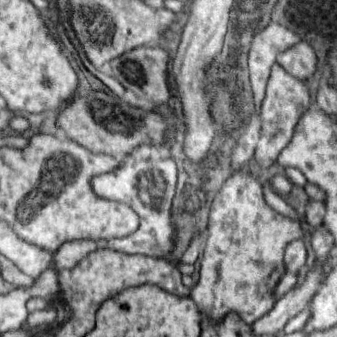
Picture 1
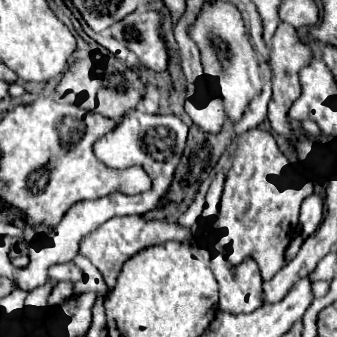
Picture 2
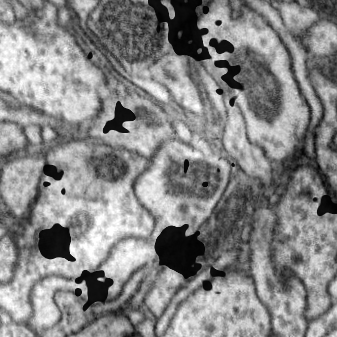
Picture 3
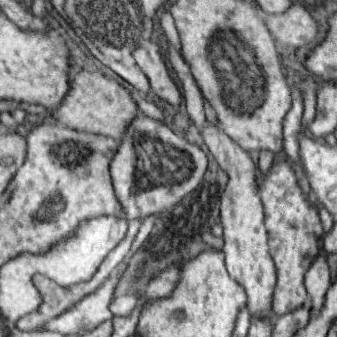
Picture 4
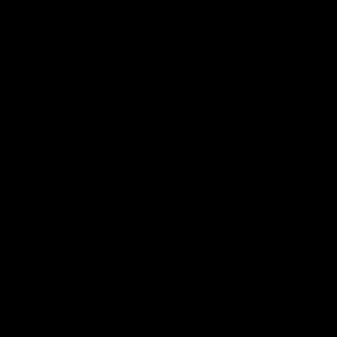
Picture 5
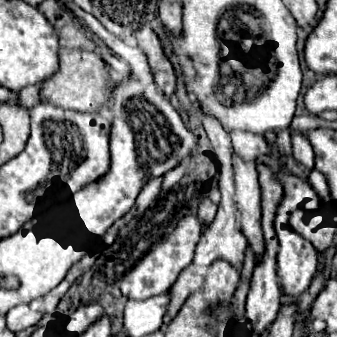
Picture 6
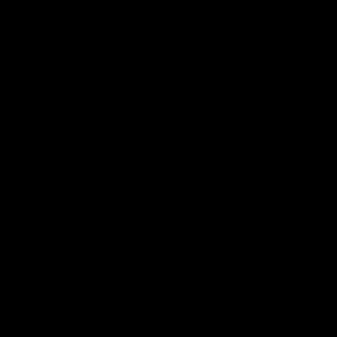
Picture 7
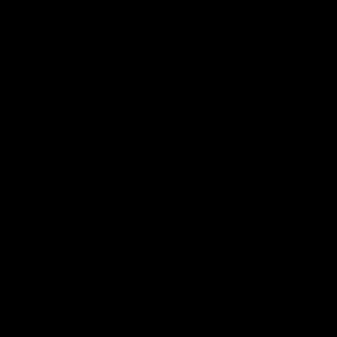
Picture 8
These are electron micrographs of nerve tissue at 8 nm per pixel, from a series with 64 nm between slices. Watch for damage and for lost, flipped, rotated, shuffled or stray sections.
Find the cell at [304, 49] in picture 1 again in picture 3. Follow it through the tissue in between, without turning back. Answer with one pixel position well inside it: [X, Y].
[324, 39]

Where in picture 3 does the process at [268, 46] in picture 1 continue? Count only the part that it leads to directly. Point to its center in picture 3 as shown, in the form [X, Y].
[297, 19]

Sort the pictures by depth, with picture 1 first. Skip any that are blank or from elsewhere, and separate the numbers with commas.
1, 2, 3, 4, 6

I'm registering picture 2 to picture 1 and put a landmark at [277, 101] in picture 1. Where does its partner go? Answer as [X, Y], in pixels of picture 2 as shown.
[284, 54]

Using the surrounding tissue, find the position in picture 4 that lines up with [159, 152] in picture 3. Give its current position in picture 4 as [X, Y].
[137, 138]

